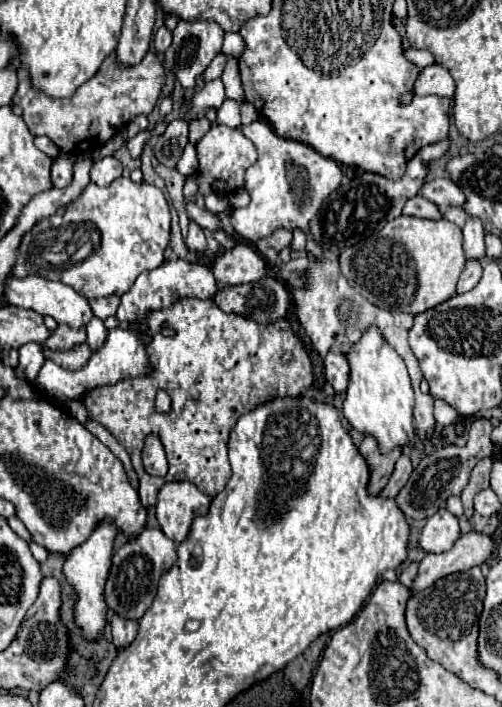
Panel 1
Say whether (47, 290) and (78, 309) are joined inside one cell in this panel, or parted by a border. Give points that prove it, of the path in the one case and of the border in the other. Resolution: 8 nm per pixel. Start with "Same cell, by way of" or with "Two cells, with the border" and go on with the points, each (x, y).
Same cell, by way of (56, 314)

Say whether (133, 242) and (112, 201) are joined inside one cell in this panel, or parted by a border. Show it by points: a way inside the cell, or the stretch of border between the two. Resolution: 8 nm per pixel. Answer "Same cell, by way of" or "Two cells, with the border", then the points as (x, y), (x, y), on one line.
Same cell, by way of (131, 241)

